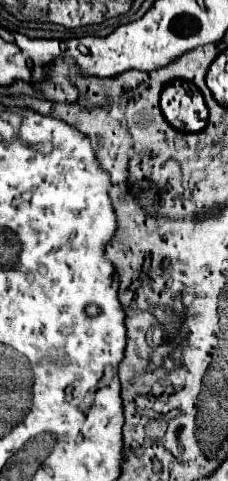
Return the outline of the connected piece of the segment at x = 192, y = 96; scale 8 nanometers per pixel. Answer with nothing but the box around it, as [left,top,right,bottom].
[161,81,207,133]

